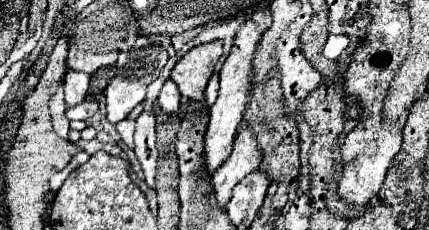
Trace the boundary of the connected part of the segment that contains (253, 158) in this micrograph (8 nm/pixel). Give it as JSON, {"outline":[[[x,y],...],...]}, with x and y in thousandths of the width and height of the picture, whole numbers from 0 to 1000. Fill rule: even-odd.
{"outline":[[[571,552],[552,587],[534,691],[492,770],[501,865],[515,909],[534,883],[543,813],[557,804],[585,743],[594,743],[604,700],[608,700],[608,657],[599,648],[599,613],[590,613],[590,578],[580,578],[580,561]]]}

